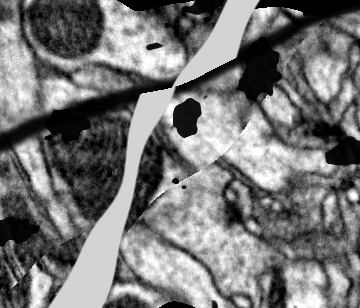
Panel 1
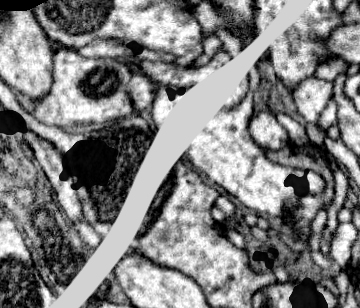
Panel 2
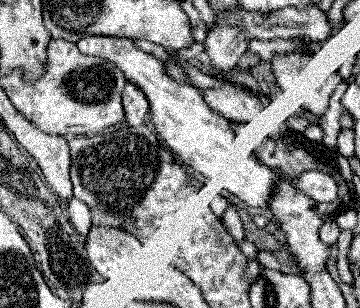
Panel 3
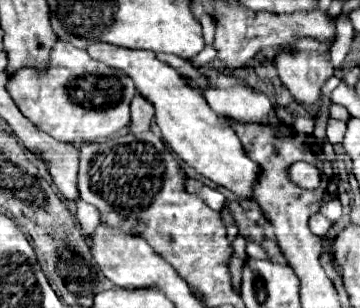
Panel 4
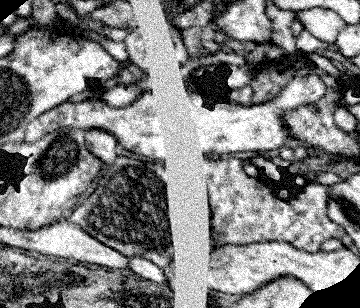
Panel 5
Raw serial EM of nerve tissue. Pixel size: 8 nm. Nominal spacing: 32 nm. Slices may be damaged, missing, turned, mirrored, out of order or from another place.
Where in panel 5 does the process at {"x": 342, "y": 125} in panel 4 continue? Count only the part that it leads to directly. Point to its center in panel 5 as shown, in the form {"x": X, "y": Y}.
{"x": 308, "y": 42}

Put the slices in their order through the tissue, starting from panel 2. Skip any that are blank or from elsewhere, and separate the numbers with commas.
2, 1, 5, 3, 4

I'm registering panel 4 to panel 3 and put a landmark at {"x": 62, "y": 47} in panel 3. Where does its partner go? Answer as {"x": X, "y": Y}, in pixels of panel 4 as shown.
{"x": 71, "y": 53}

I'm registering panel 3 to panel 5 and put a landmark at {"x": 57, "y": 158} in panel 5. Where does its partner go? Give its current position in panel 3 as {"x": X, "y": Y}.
{"x": 93, "y": 83}

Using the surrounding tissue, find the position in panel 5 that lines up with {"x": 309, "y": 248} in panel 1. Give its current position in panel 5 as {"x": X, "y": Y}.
{"x": 352, "y": 164}

